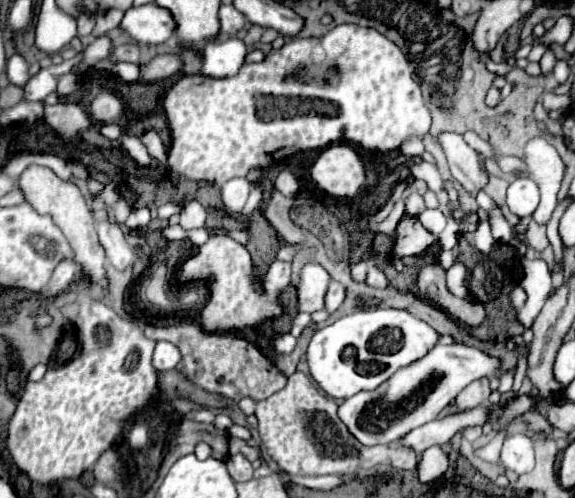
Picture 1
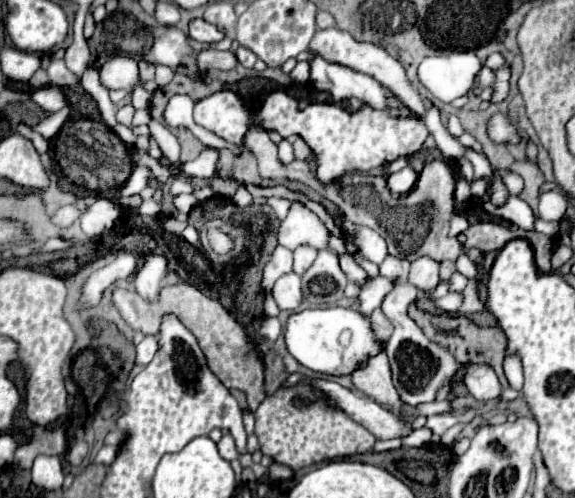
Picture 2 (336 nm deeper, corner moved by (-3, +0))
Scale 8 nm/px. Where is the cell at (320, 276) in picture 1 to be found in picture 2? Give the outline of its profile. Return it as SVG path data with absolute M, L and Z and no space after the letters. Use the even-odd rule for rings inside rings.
M298 247L294 251L294 273L296 275L306 273L306 269L310 269L310 265L314 263L316 255L318 255L318 251L312 247Z

